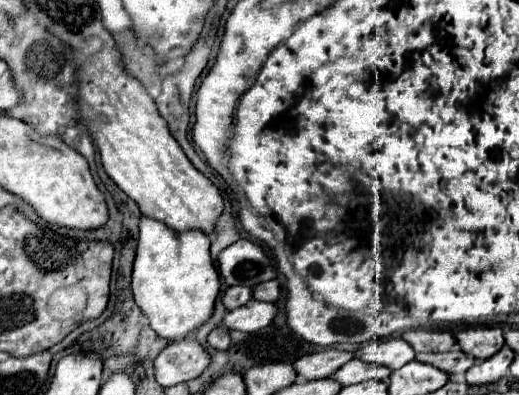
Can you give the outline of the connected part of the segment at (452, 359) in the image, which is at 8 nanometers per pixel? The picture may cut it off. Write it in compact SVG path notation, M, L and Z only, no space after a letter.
M456 347L446 353L418 353L416 359L444 371L450 379L462 377L466 373L466 369L470 369L470 365L474 365L474 357L466 357L466 353L462 353Z

